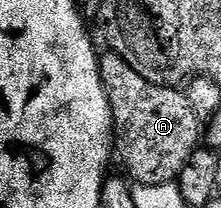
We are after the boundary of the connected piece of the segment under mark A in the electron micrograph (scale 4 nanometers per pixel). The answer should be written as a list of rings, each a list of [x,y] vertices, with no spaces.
[[[129,63],[108,64],[105,74],[114,107],[113,120],[119,126],[119,157],[125,160],[124,172],[134,182],[137,180],[138,186],[174,184],[191,155],[203,145],[203,119],[195,111],[188,92],[171,85],[151,83]]]

